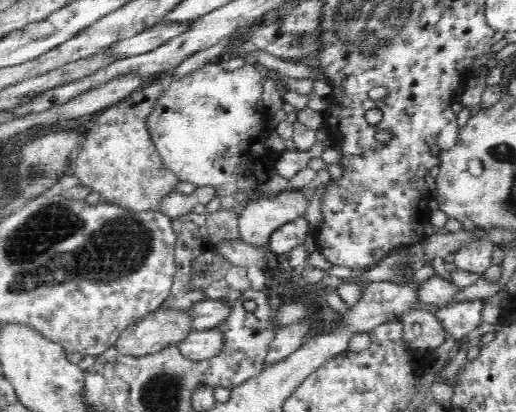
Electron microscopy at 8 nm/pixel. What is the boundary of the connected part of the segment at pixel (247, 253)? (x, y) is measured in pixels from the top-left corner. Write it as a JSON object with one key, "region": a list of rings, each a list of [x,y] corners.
{"region":[[[228,241],[213,250],[223,253],[232,265],[256,266],[262,269],[267,264],[267,254],[270,248],[267,245],[252,246],[241,241]]]}

